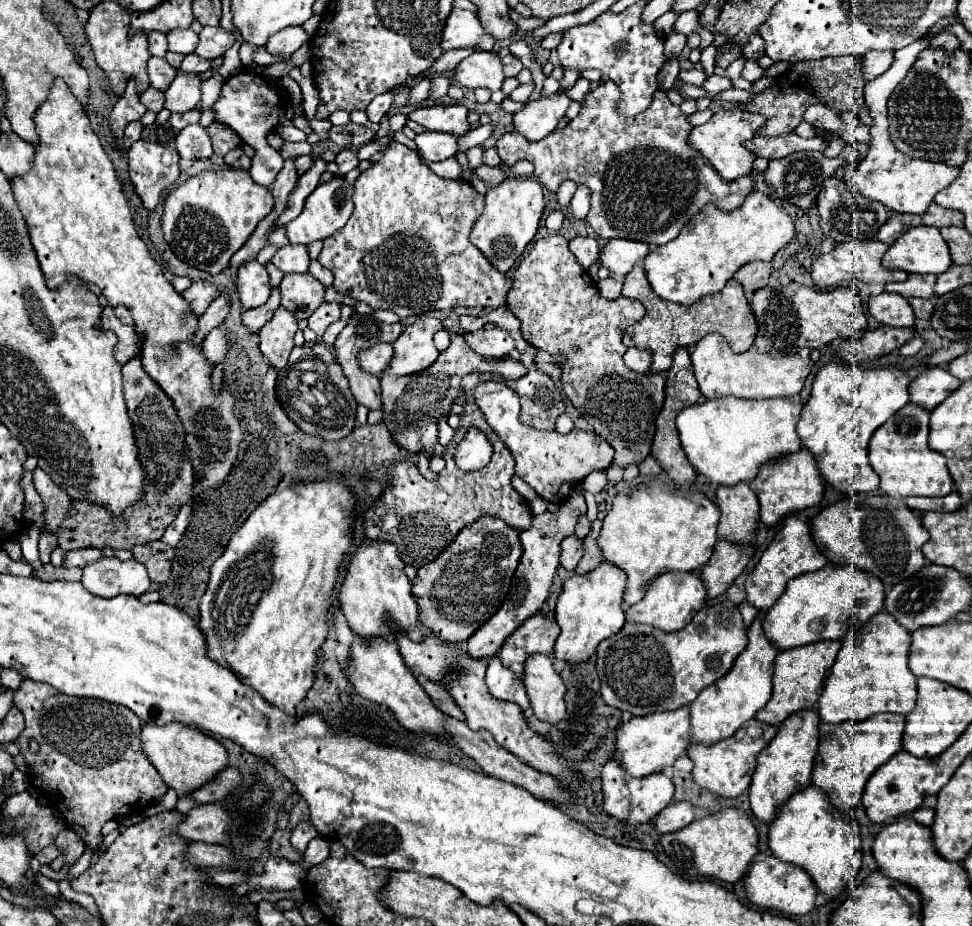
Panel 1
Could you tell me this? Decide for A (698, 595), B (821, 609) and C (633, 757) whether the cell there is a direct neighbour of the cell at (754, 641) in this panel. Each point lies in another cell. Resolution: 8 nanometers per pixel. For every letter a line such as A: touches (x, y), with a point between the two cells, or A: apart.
A: apart
B: touches (765, 634)
C: touches (689, 725)

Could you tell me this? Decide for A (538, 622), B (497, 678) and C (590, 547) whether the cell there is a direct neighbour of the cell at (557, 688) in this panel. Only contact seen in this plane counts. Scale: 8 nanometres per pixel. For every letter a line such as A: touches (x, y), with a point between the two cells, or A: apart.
A: touches (529, 656)
B: touches (526, 692)
C: apart

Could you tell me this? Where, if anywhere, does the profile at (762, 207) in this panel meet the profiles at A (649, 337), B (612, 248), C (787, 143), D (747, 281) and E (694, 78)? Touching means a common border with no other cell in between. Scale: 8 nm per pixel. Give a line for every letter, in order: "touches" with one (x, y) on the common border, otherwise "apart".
A: touches (671, 300)
B: touches (647, 254)
C: apart
D: touches (750, 262)
E: apart

